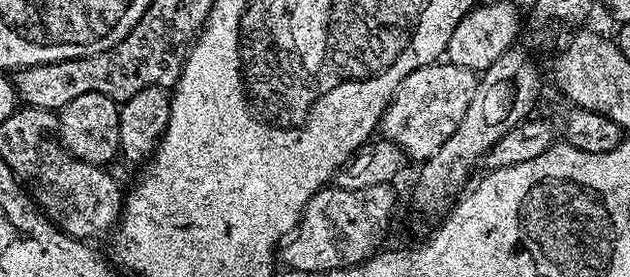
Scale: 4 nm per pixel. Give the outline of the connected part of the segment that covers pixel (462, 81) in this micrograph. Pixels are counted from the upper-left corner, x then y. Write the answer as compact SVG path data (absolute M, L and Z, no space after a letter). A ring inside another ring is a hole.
M437 60L430 66L410 72L388 102L380 119L379 133L404 149L409 159L423 160L434 156L434 152L454 136L454 128L462 124L462 116L466 116L477 81L477 71L455 66L447 60Z

